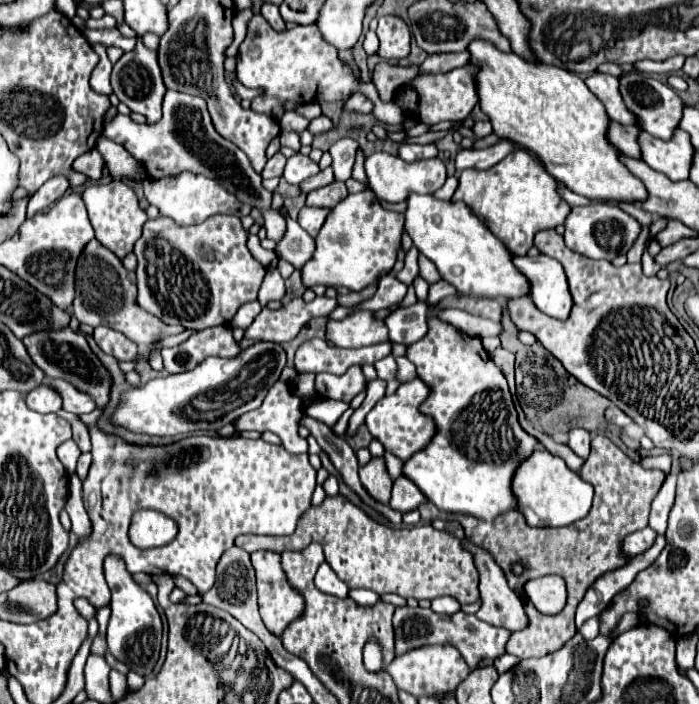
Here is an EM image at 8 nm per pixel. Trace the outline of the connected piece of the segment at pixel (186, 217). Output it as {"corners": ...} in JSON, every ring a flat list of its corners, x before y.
{"corners":[[183,171,179,175,167,177,167,179,145,179,143,191,145,191,147,201,151,205,155,205,163,217,171,217,179,225,197,225,197,223,203,223,207,217,217,215,217,213,243,217,251,211,251,207,239,203,237,197,227,193,223,187,219,187,219,183,215,183,209,177,191,173,191,171]]}

